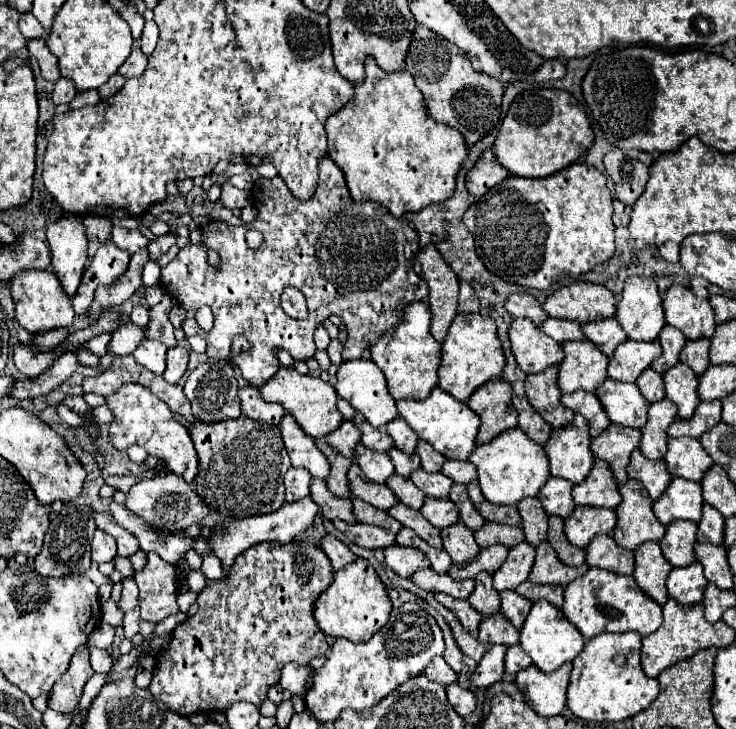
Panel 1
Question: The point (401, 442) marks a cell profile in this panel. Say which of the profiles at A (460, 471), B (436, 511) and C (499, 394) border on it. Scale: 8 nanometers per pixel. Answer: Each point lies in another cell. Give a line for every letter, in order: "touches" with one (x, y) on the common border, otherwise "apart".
A: apart
B: apart
C: apart

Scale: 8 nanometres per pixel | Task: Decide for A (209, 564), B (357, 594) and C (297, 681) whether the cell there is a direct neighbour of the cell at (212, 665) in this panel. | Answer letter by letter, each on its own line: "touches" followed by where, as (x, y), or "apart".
A: touches (215, 580)
B: touches (315, 602)
C: touches (289, 663)

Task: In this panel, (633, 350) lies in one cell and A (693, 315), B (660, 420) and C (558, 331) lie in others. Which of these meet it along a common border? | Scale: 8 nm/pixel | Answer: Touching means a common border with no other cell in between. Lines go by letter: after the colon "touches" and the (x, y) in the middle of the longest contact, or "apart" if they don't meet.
A: apart
B: apart
C: apart

